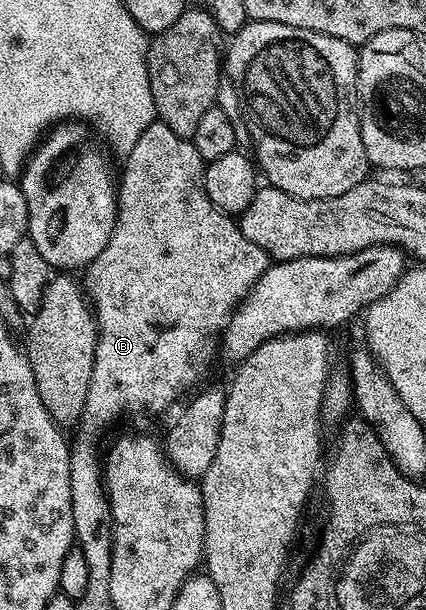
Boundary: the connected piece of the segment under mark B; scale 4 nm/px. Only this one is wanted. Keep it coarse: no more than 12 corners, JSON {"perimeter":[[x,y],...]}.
{"perimeter":[[154,120],[84,270],[93,429],[212,367],[271,264]]}

